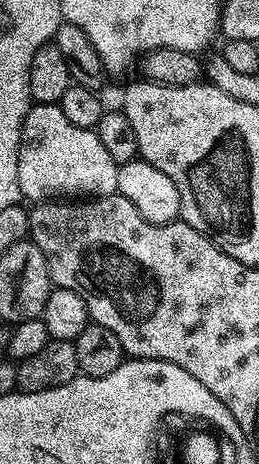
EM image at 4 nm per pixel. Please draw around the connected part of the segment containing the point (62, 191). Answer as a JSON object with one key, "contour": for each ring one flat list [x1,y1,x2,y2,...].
{"contour":[[43,102,30,105,27,116,23,120,21,129,21,143,19,144,19,188,22,199,30,203,47,202,50,200,85,200,105,198,108,194,117,193,117,168,115,160,103,148,96,130,75,128,67,116,63,116,60,105]]}

